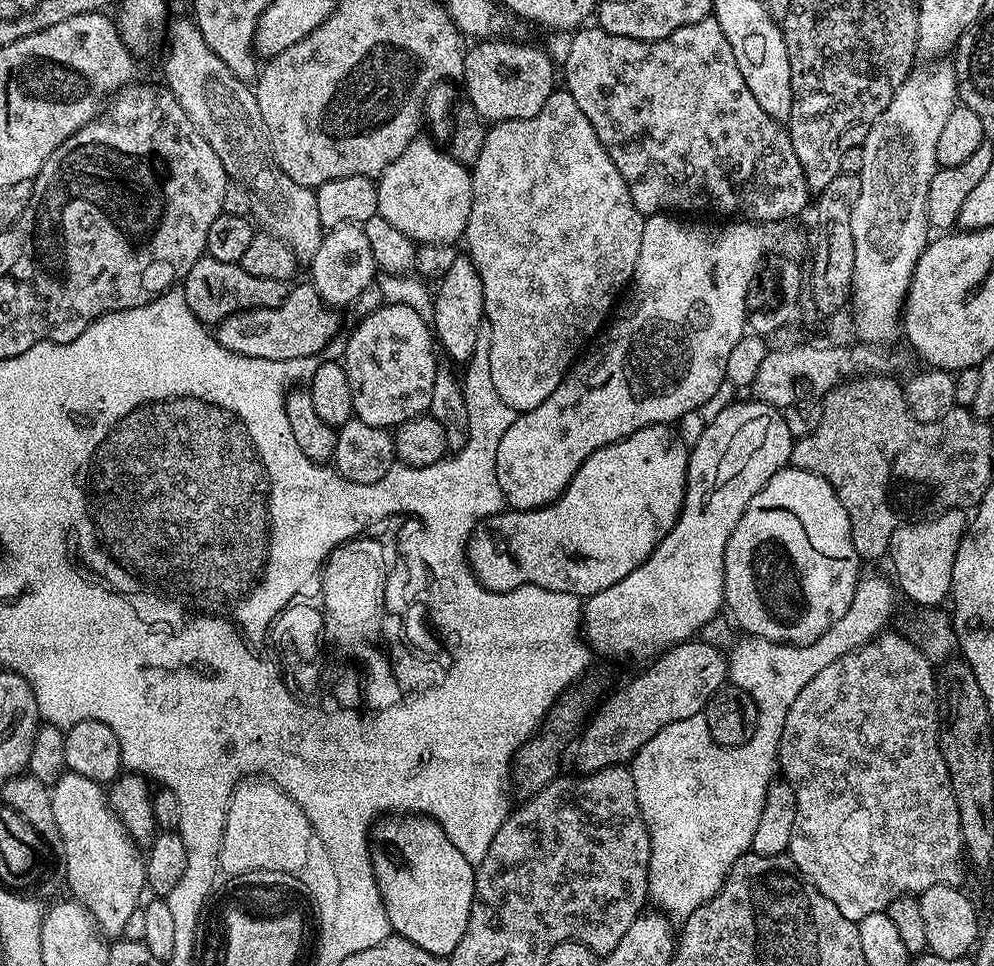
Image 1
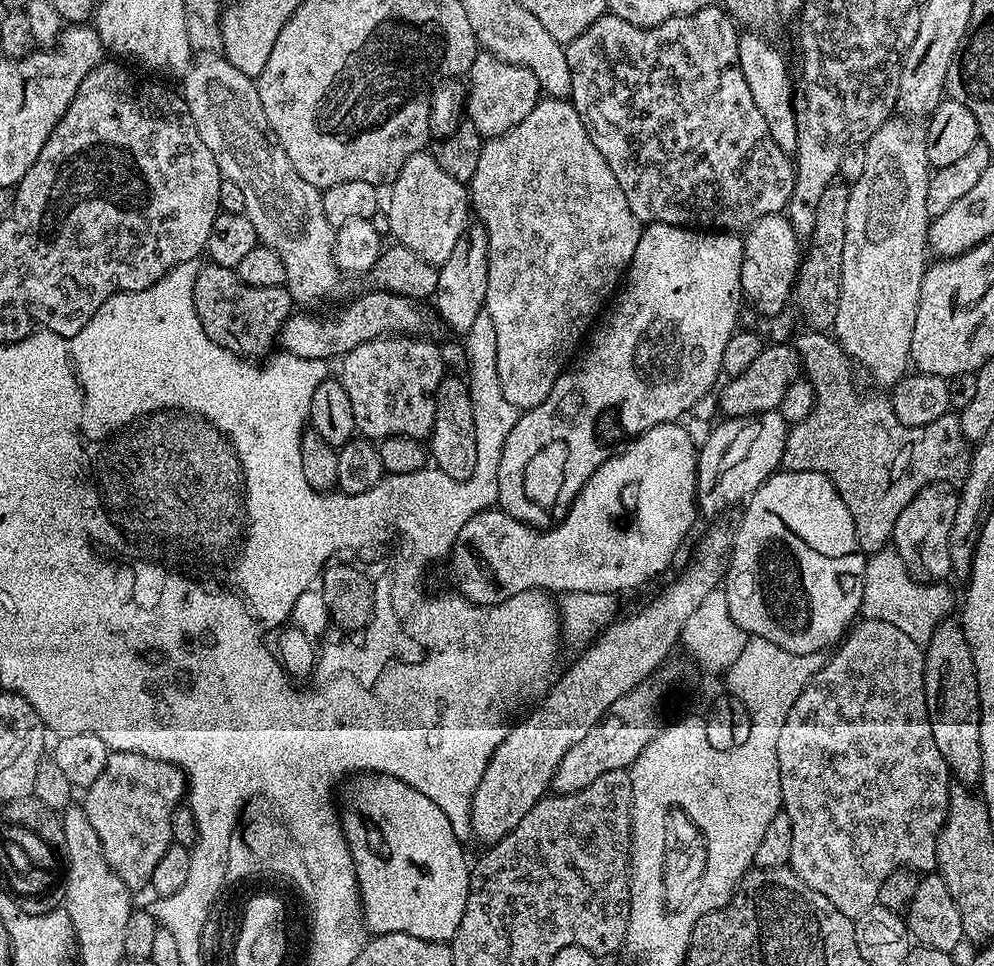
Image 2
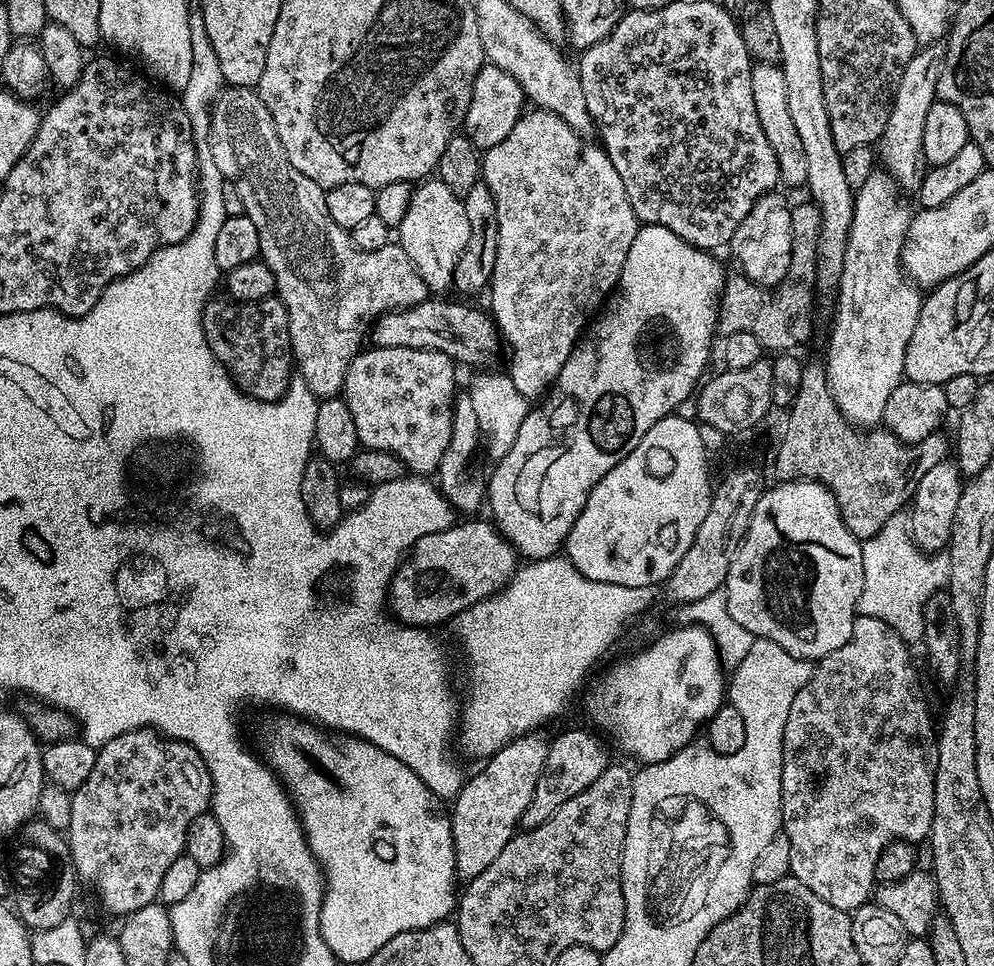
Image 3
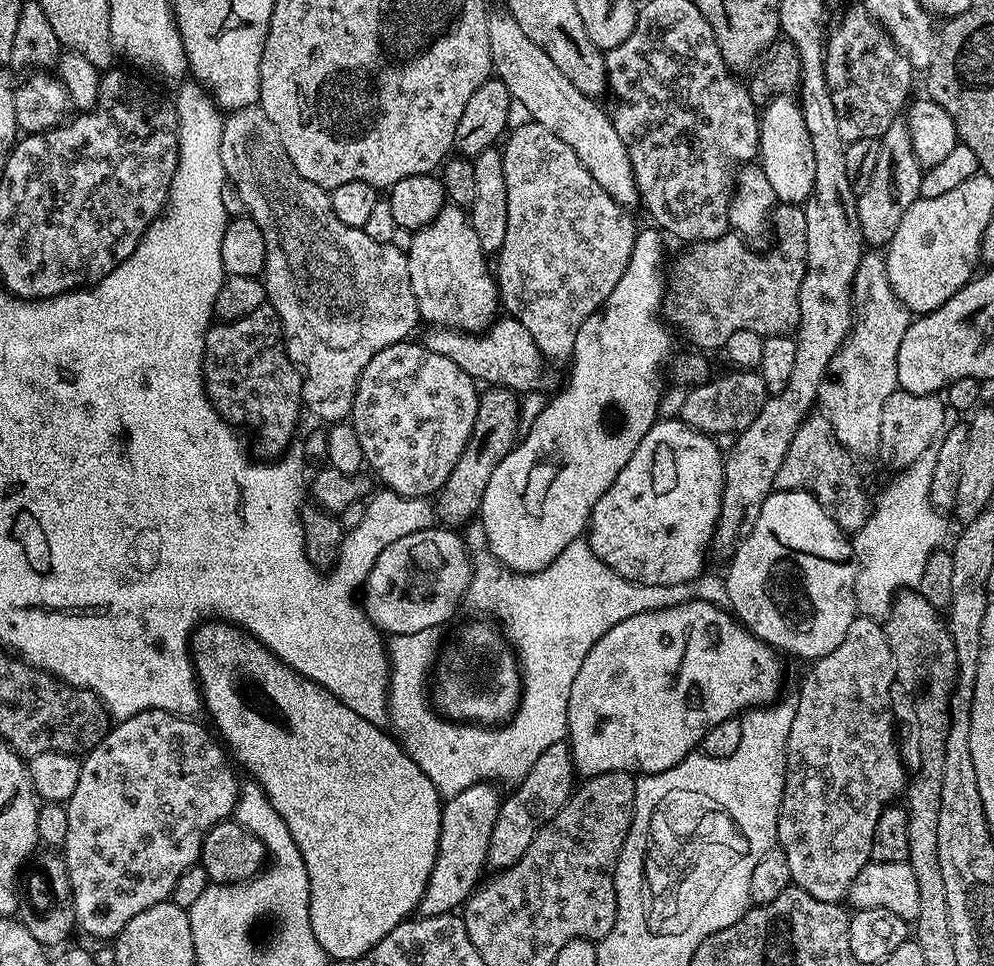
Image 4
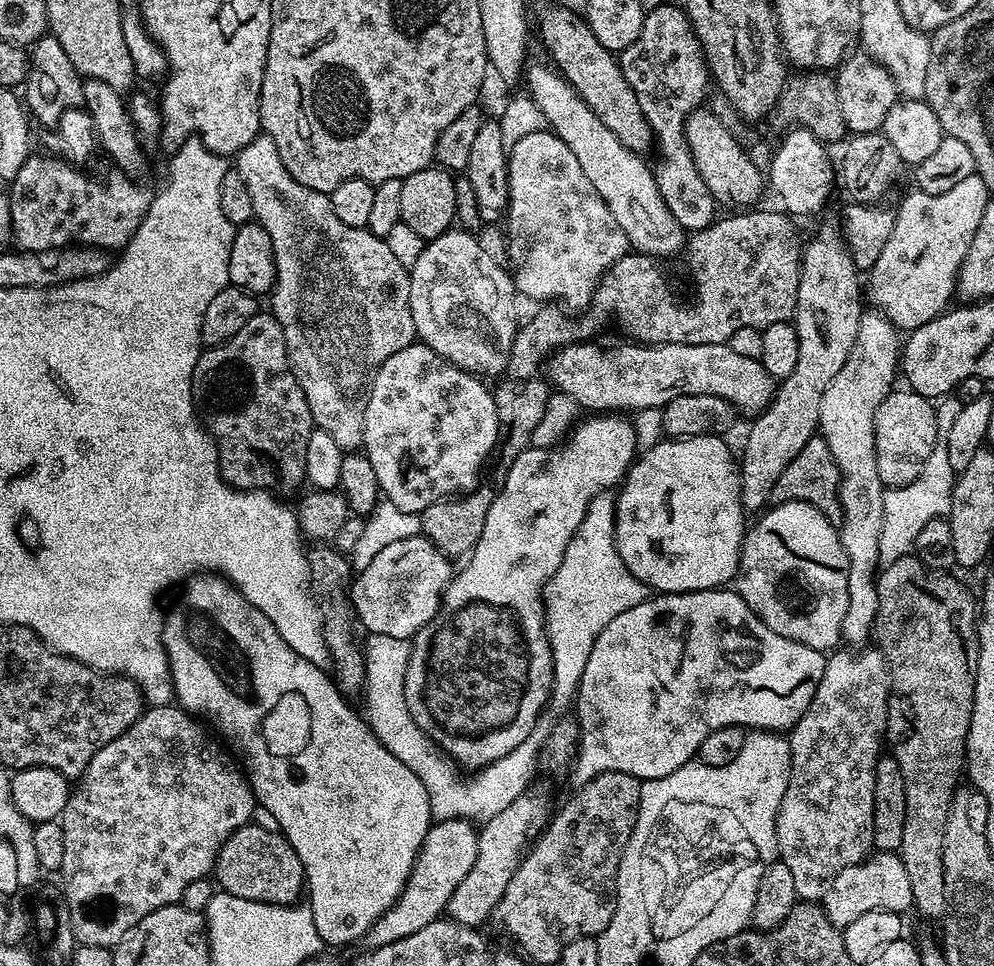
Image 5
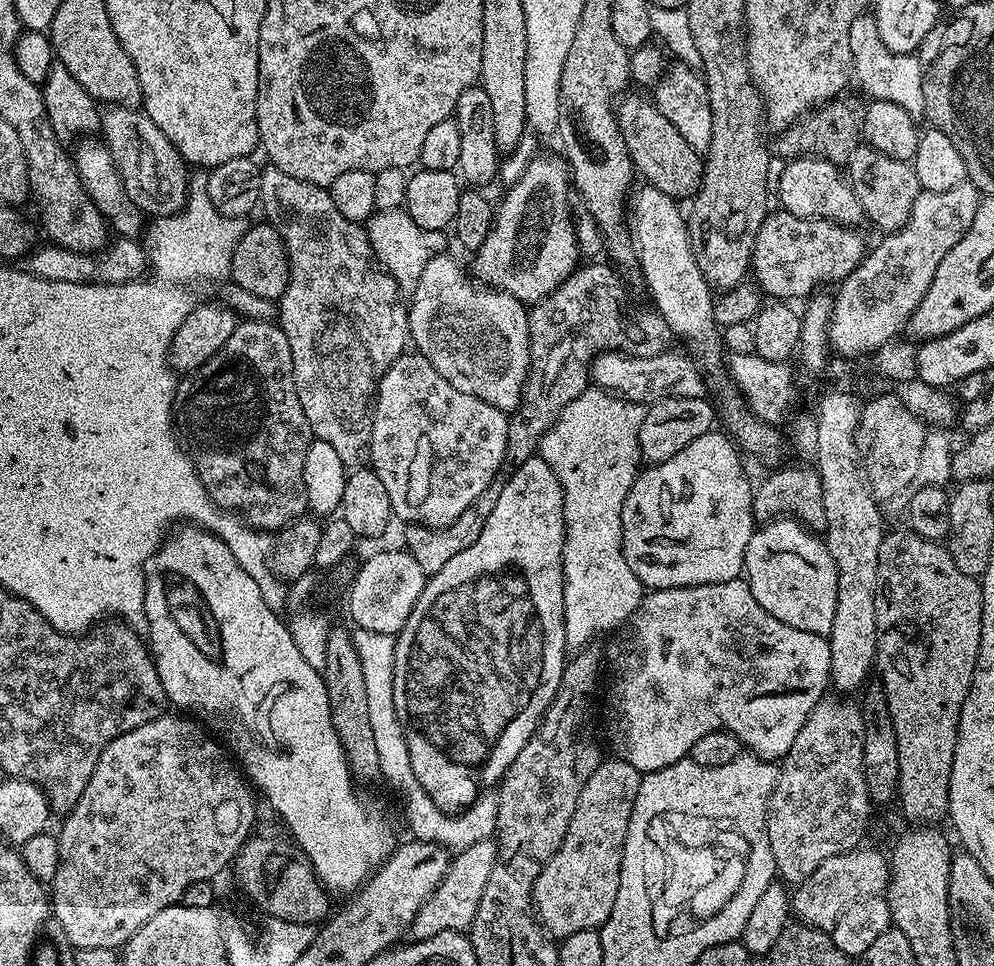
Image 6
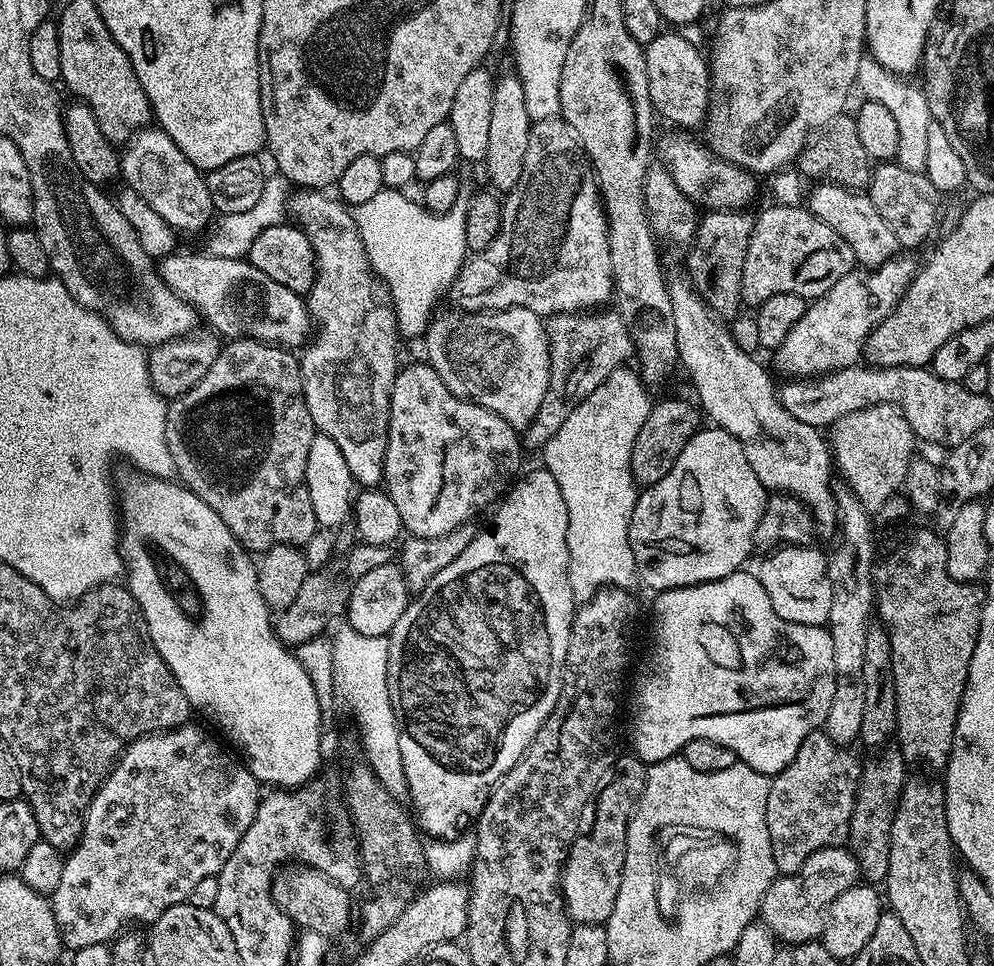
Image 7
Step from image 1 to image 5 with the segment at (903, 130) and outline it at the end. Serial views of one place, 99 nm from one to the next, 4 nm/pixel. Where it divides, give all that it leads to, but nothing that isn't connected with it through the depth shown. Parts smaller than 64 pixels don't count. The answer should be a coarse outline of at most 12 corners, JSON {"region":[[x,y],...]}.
{"region":[[861,311],[826,386],[819,435],[840,471],[848,555],[842,640],[878,614],[882,502],[874,414],[898,380],[902,340]]}

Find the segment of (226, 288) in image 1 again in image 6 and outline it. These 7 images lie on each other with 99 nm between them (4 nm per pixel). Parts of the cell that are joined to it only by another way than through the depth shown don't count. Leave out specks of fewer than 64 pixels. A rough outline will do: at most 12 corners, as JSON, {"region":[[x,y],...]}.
{"region":[[241,319],[179,381],[206,494],[269,534],[305,519],[314,437],[279,323]]}

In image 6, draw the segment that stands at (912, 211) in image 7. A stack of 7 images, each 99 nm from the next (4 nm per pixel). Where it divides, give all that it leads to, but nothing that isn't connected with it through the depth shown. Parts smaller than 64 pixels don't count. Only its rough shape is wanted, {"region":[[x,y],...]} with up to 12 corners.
{"region":[[861,144],[846,174],[869,221],[904,228],[922,191],[909,161]]}

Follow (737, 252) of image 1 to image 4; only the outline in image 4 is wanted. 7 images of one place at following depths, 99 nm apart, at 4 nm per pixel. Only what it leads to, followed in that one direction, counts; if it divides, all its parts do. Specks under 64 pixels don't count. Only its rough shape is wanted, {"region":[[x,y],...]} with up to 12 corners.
{"region":[[637,231],[568,385],[490,474],[513,573],[585,535],[658,419],[665,237]]}

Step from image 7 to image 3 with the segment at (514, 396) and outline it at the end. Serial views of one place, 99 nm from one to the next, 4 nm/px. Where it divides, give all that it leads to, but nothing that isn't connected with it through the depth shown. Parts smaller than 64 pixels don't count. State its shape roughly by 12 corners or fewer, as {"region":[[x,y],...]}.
{"region":[[417,183],[400,248],[429,293],[453,287],[470,242],[463,199]]}

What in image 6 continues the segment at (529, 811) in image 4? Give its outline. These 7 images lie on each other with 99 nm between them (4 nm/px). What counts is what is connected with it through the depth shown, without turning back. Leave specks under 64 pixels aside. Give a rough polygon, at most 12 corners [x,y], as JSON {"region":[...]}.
{"region":[[496,841],[451,857],[418,910],[413,941],[467,933],[496,864]]}

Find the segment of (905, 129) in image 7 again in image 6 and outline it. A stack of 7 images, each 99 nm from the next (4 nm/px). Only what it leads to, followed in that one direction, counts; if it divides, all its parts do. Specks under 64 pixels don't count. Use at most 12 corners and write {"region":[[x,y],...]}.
{"region":[[875,15],[854,18],[855,83],[924,116],[920,57],[891,52]]}

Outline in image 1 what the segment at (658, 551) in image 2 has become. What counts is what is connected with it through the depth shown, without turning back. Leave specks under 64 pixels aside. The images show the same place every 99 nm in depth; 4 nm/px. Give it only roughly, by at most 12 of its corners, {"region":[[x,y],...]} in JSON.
{"region":[[648,424],[553,504],[472,532],[492,592],[598,594],[684,505],[689,445]]}

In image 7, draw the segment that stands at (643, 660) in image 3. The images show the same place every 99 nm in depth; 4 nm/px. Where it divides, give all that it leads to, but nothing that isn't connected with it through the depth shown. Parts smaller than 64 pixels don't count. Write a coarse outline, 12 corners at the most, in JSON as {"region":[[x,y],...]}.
{"region":[[755,571],[666,588],[645,765],[710,738],[769,778],[834,702],[827,627]]}

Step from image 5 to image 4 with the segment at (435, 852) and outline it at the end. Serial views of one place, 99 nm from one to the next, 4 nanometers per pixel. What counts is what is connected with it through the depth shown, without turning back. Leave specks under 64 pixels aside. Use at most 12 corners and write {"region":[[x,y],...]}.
{"region":[[502,796],[447,797],[420,916],[455,913],[486,872]]}

